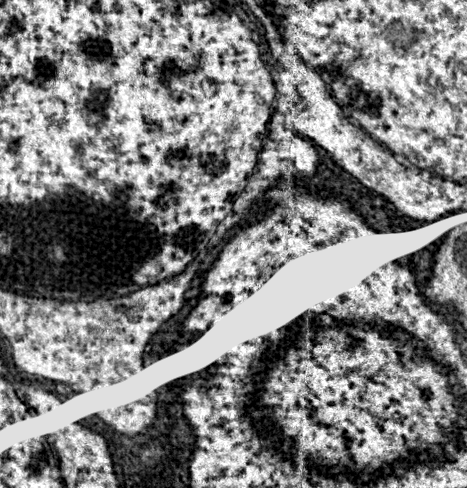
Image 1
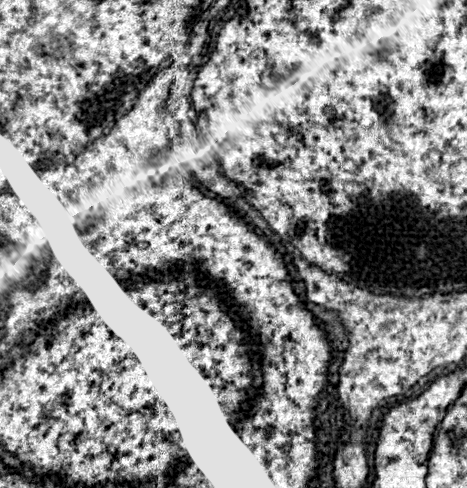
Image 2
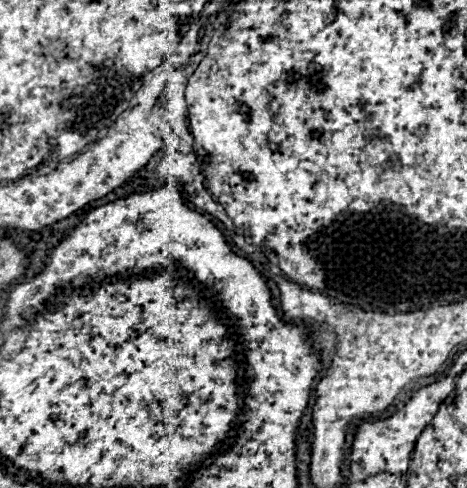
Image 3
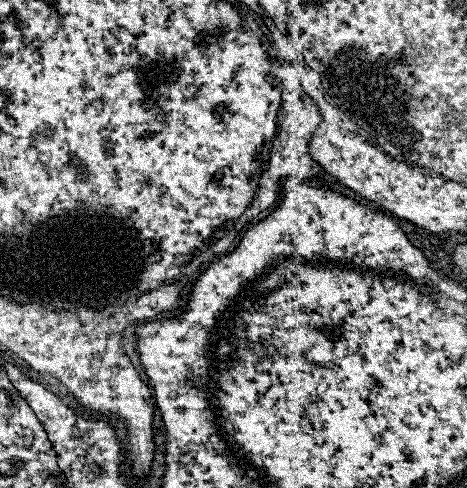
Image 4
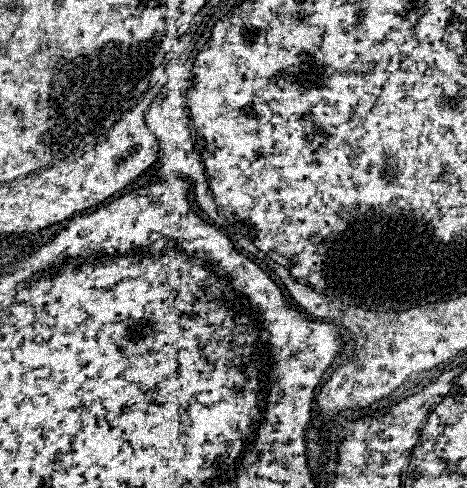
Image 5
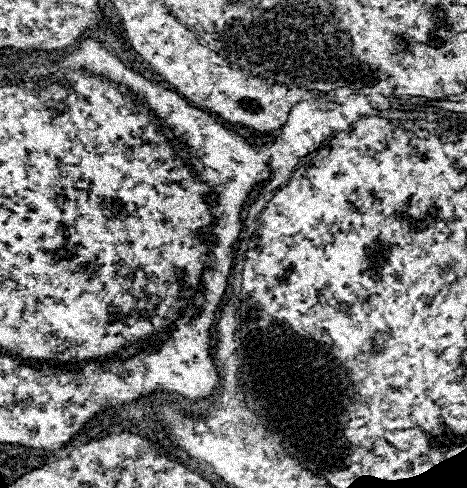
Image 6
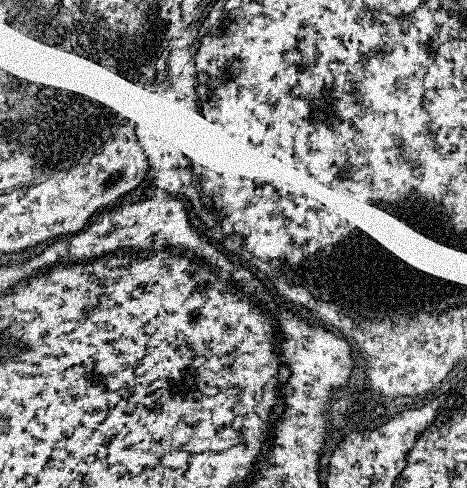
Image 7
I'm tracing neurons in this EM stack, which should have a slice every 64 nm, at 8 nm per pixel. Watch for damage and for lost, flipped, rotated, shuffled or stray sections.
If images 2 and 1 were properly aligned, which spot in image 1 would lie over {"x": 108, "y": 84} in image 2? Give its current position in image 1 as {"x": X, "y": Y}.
{"x": 356, "y": 76}

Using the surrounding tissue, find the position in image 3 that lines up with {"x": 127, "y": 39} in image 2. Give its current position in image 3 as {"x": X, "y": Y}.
{"x": 122, "y": 43}

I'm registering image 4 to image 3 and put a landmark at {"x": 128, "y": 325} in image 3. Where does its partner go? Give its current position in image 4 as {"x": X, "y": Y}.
{"x": 338, "y": 325}

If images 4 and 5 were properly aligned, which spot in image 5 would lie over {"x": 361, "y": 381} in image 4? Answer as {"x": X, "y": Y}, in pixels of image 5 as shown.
{"x": 105, "y": 381}

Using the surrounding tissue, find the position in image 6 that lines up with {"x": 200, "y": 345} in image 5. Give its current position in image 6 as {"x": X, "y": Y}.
{"x": 129, "y": 265}

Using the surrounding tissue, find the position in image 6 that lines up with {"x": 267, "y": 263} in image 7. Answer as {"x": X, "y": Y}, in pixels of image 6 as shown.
{"x": 246, "y": 281}

